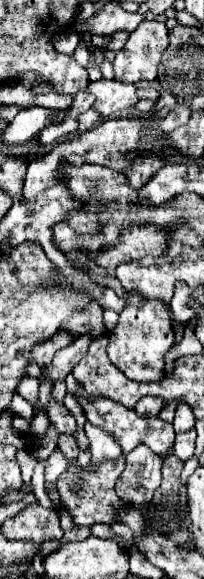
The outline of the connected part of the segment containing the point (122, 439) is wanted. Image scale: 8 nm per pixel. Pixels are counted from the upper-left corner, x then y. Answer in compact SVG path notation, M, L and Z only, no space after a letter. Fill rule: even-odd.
M81 398L81 404L83 404L83 410L85 410L87 420L91 424L99 426L101 430L105 430L107 434L113 434L117 438L117 442L121 444L121 448L123 448L125 454L131 452L139 444L149 446L159 456L165 456L165 452L173 448L173 442L175 442L173 426L167 424L167 422L163 422L161 418L141 418L141 416L135 414L135 410L123 408L123 404L113 402L113 400L107 400L107 398L93 398L93 402L87 402L85 398Z

